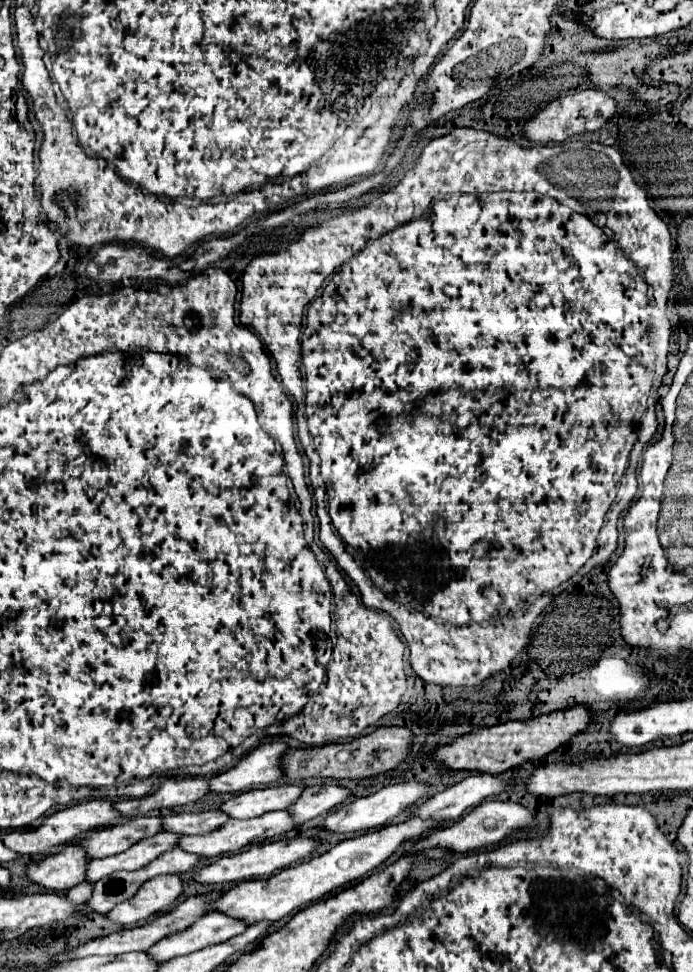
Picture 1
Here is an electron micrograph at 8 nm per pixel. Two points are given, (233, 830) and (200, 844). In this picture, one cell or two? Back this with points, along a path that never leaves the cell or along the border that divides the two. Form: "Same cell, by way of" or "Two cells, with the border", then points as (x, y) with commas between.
Same cell, by way of (217, 840)

